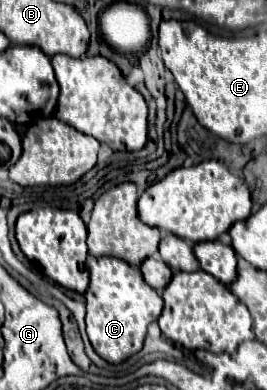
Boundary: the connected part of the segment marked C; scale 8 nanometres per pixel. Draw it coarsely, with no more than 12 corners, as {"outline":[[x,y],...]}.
{"outline":[[89,258],[87,336],[119,364],[141,350],[163,298],[139,268]]}

